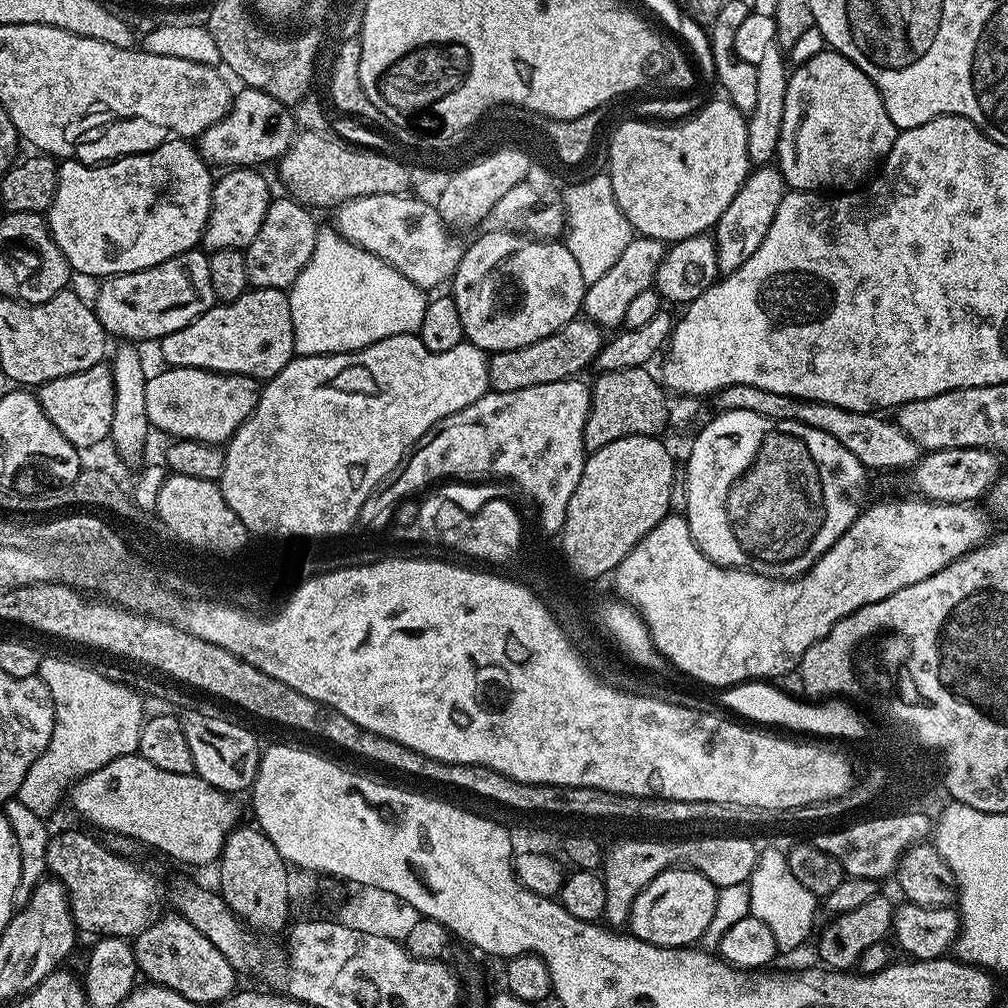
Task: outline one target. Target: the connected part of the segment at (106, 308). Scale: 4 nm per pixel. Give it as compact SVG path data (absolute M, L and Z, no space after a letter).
M200 250L183 252L158 266L109 276L101 284L104 285L97 290L94 299L96 316L109 337L121 336L119 339L124 342L158 342L166 334L190 326L194 318L214 304L208 258Z

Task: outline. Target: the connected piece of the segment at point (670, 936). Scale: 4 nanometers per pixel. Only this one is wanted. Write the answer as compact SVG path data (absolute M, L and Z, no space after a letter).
M667 868L634 898L627 927L631 935L654 946L687 948L695 945L702 938L706 926L710 926L710 918L714 918L717 891L709 878L692 868Z

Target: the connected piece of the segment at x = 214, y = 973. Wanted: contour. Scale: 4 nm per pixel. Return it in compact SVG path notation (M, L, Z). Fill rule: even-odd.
M161 914L157 916L150 926L146 926L146 930L142 930L134 937L139 975L145 981L161 984L170 990L178 990L178 994L182 994L182 998L190 998L190 1002L198 1002L201 1006L207 1006L210 1002L218 1002L233 995L238 988L236 985L238 974L230 966L230 962L226 962L226 958L222 958L218 946L214 946L214 942L210 942L210 938L205 938L195 926L190 926L190 922L186 922L184 916L171 915Z

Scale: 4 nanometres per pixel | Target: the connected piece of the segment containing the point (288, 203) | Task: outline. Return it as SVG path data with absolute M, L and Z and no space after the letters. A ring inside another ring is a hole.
M283 195L277 200L276 197L269 199L266 218L262 218L254 242L250 242L244 252L248 282L252 288L291 288L306 262L310 262L310 254L314 254L318 223L311 216L313 213L291 195Z

